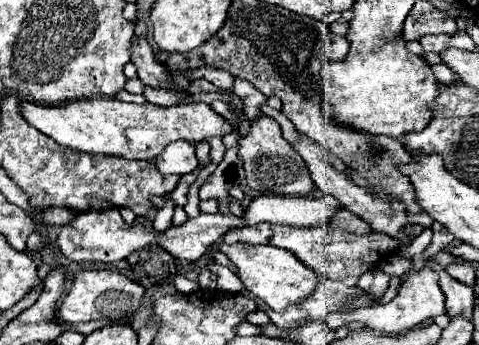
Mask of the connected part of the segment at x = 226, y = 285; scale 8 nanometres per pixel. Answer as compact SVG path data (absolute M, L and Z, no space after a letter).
M213 263L213 265L209 265L207 269L209 269L211 273L217 275L217 287L219 287L219 289L223 289L223 291L229 291L229 289L241 289L241 291L243 291L241 281L237 279L237 275L235 275L229 267L219 265L219 263Z

